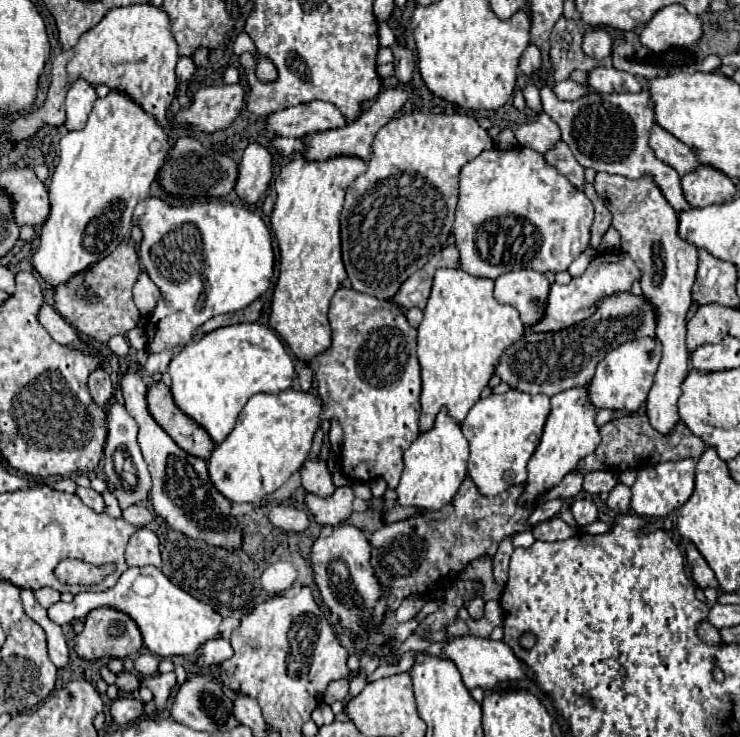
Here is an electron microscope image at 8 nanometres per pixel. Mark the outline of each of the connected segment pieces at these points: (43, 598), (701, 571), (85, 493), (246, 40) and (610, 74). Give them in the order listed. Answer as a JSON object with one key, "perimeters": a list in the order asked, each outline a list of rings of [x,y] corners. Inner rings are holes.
{"perimeters":[[[[43,587],[42,589],[34,591],[34,595],[38,603],[44,607],[44,609],[48,609],[50,605],[58,602],[61,597],[58,591],[49,587]]],[[[692,543],[686,545],[686,561],[688,561],[690,569],[692,569],[692,579],[694,579],[694,583],[698,587],[702,587],[702,589],[704,587],[718,587],[718,581],[712,575],[712,569],[708,567],[704,557],[700,555],[700,551]]],[[[78,487],[78,491],[76,491],[76,495],[82,499],[82,503],[86,503],[92,511],[98,511],[98,513],[102,513],[104,511],[104,499],[102,499],[102,495],[98,495],[94,489],[86,489],[86,487]]],[[[240,33],[238,37],[236,37],[236,41],[234,41],[234,55],[242,55],[242,53],[246,53],[246,51],[252,51],[254,49],[254,43],[250,41],[250,37],[246,35],[246,33]]],[[[600,65],[596,69],[592,69],[588,73],[588,81],[586,85],[596,91],[596,93],[622,93],[622,91],[630,91],[630,93],[638,93],[642,89],[642,83],[624,71],[618,71],[614,67],[606,67]]]]}

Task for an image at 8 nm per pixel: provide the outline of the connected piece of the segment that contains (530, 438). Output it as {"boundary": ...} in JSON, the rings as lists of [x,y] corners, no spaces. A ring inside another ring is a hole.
{"boundary":[[[508,391],[504,395],[490,395],[486,399],[480,399],[470,411],[466,421],[462,423],[462,433],[468,439],[470,445],[470,459],[468,459],[468,475],[476,483],[480,495],[494,497],[502,493],[504,489],[514,485],[514,475],[516,475],[516,485],[522,485],[526,481],[526,463],[532,457],[534,449],[540,443],[542,427],[544,421],[550,413],[550,397],[546,395],[530,395],[522,391]]]}

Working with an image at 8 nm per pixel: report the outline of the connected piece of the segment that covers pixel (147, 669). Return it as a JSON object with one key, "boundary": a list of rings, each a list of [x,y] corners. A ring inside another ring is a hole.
{"boundary":[[[144,653],[144,655],[140,655],[140,657],[134,661],[134,667],[136,667],[136,671],[138,671],[140,675],[152,677],[152,675],[158,671],[158,663],[160,663],[160,659],[158,659],[156,655]]]}

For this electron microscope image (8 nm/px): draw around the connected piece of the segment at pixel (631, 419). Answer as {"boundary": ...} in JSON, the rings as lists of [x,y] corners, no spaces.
{"boundary":[[[634,413],[634,415],[624,415],[620,419],[608,421],[600,429],[600,445],[594,453],[584,457],[578,463],[580,473],[590,473],[590,471],[612,471],[612,473],[622,473],[626,469],[642,469],[648,465],[656,465],[662,461],[676,461],[676,459],[700,459],[704,453],[704,443],[700,437],[692,435],[690,429],[684,423],[678,423],[674,433],[670,437],[660,435],[654,431],[648,423],[648,417],[644,413]]]}

